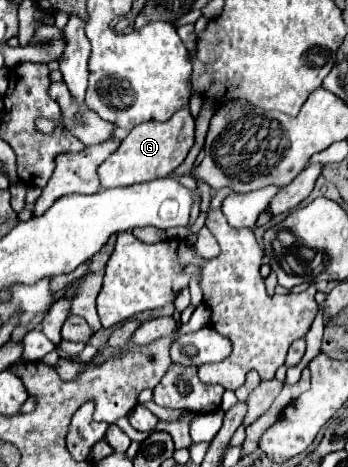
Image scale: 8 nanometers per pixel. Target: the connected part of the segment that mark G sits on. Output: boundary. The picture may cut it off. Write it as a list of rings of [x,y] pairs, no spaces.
[[[190,108],[178,110],[166,122],[144,122],[136,126],[136,130],[132,130],[122,140],[118,150],[100,164],[98,168],[100,186],[116,188],[116,186],[132,186],[132,184],[164,178],[184,162],[192,144],[194,144],[194,118]]]

